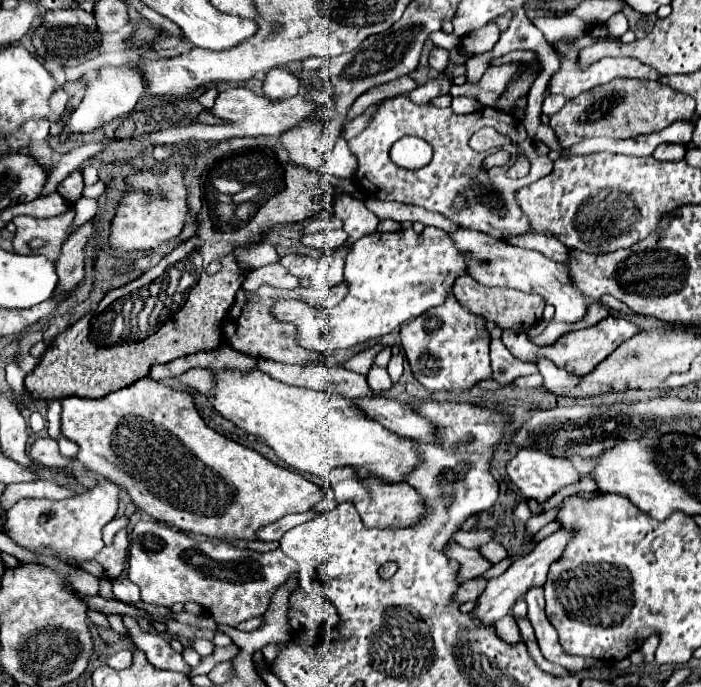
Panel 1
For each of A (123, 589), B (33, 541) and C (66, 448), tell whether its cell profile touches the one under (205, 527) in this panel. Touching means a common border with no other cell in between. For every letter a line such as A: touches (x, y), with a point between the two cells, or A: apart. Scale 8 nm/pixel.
A: apart
B: touches (114, 481)
C: touches (74, 443)

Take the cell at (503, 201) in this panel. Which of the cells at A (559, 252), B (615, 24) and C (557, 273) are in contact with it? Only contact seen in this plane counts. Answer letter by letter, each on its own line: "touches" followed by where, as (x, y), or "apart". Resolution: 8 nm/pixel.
A: touches (518, 235)
B: apart
C: touches (481, 232)

